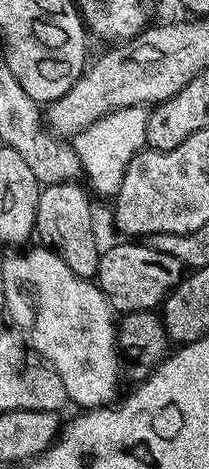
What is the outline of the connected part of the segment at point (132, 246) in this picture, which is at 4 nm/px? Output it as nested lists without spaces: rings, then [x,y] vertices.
[[[143,241],[119,243],[102,252],[97,282],[116,312],[149,311],[158,308],[169,292],[185,278],[185,264],[169,253],[148,247]]]

